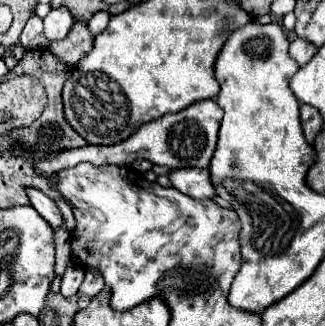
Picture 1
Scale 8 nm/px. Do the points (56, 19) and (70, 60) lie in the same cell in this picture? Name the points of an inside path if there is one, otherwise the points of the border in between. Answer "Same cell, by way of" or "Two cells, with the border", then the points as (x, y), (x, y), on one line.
Two cells, with the border (50, 42), (62, 40), (63, 38), (65, 38), (65, 36), (67, 36), (69, 30), (71, 30), (73, 24), (76, 21)

